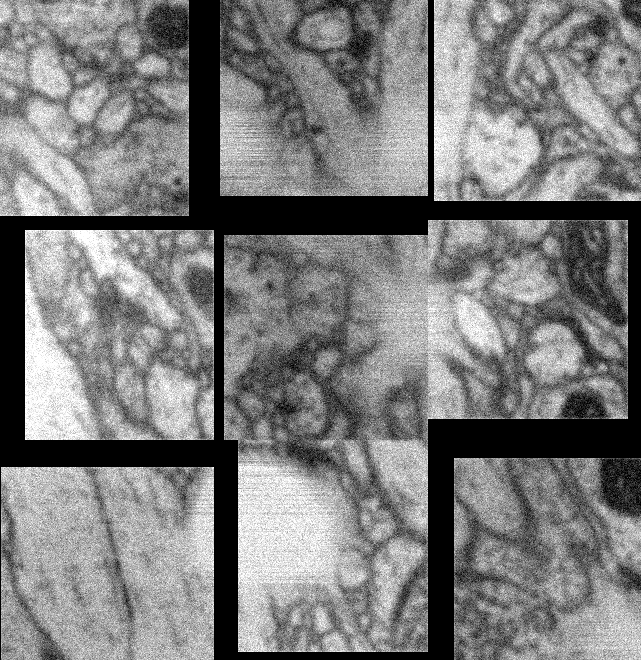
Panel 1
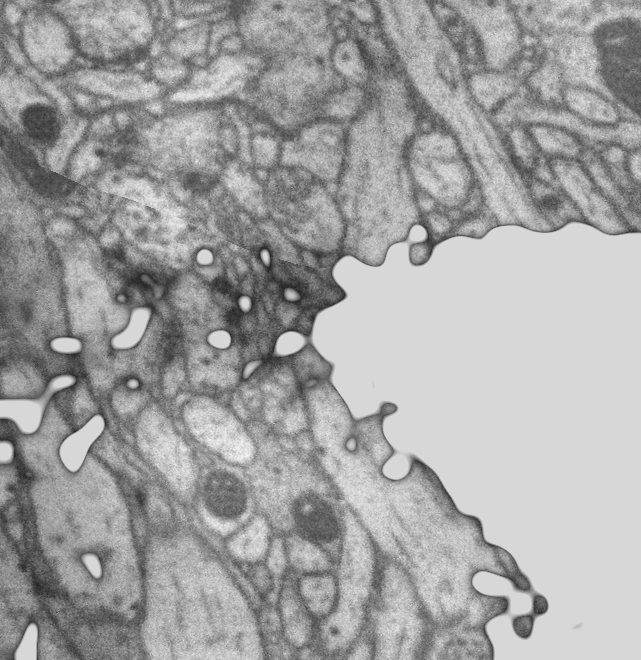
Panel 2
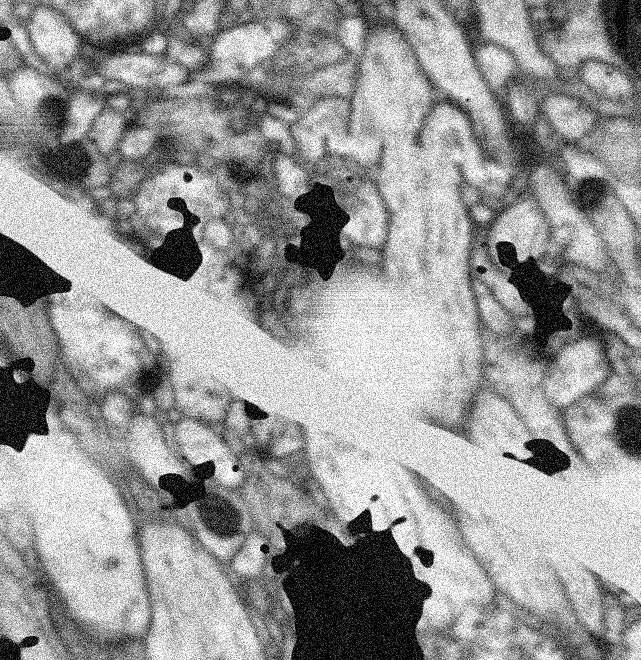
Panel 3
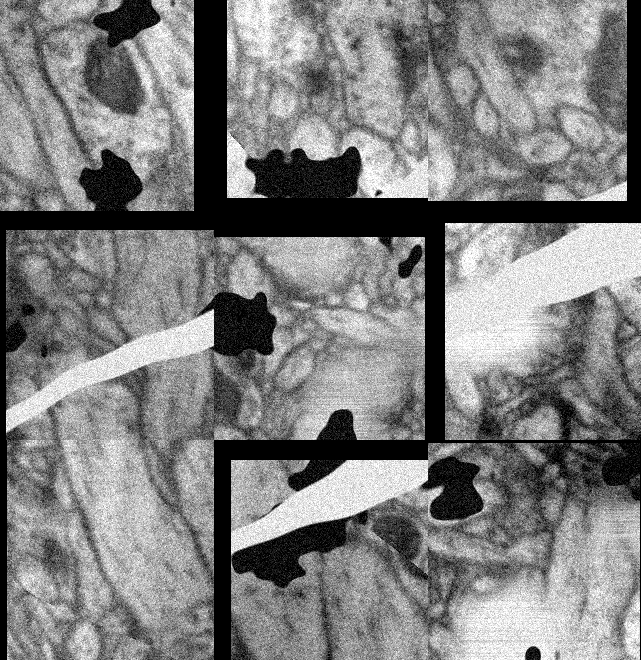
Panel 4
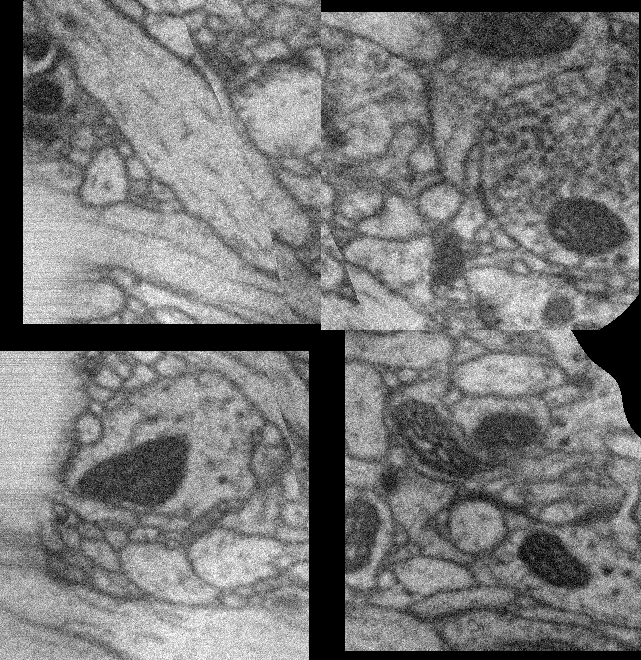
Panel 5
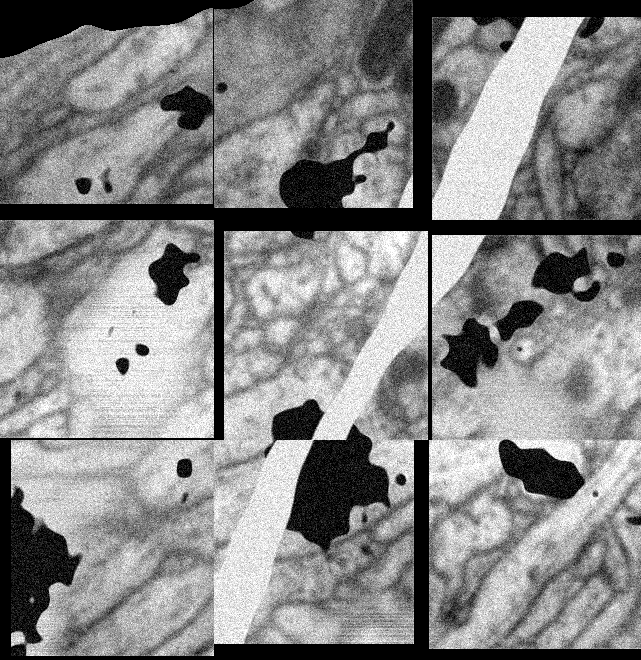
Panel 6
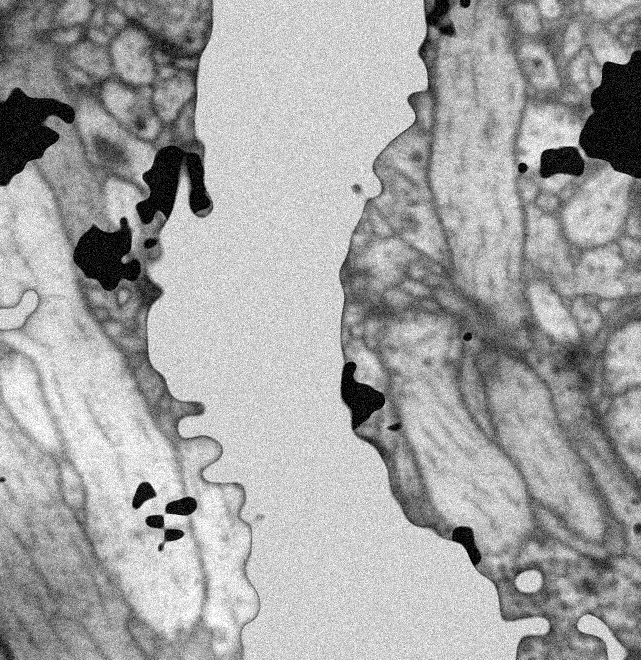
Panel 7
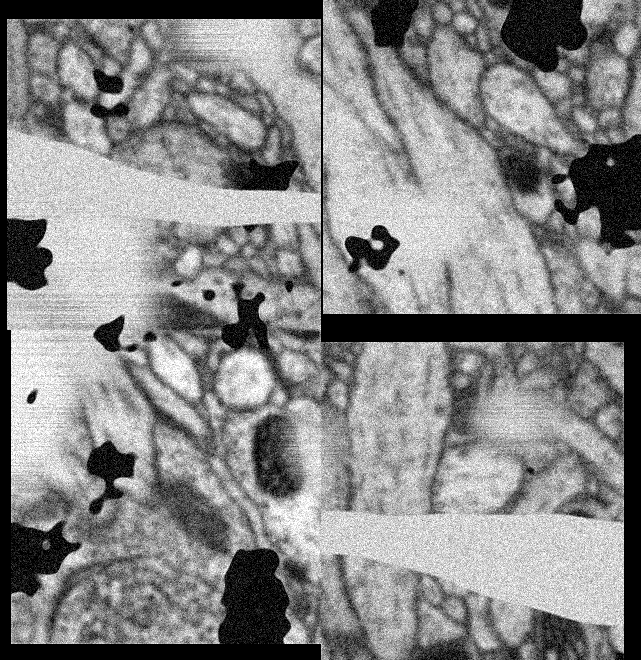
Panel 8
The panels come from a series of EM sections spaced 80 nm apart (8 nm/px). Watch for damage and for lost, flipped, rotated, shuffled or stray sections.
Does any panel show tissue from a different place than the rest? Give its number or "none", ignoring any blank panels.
none

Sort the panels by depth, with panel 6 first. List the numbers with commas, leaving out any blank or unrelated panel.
6, 2, 3, 4, 7, 1, 8, 5

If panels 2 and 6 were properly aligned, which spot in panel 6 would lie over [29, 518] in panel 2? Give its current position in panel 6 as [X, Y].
[70, 129]

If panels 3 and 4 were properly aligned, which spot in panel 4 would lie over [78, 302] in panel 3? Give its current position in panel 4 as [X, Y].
[256, 0]

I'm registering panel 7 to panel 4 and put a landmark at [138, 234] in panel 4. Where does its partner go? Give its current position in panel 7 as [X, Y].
[460, 202]

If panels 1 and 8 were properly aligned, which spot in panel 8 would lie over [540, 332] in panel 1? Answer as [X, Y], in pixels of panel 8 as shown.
[229, 364]

